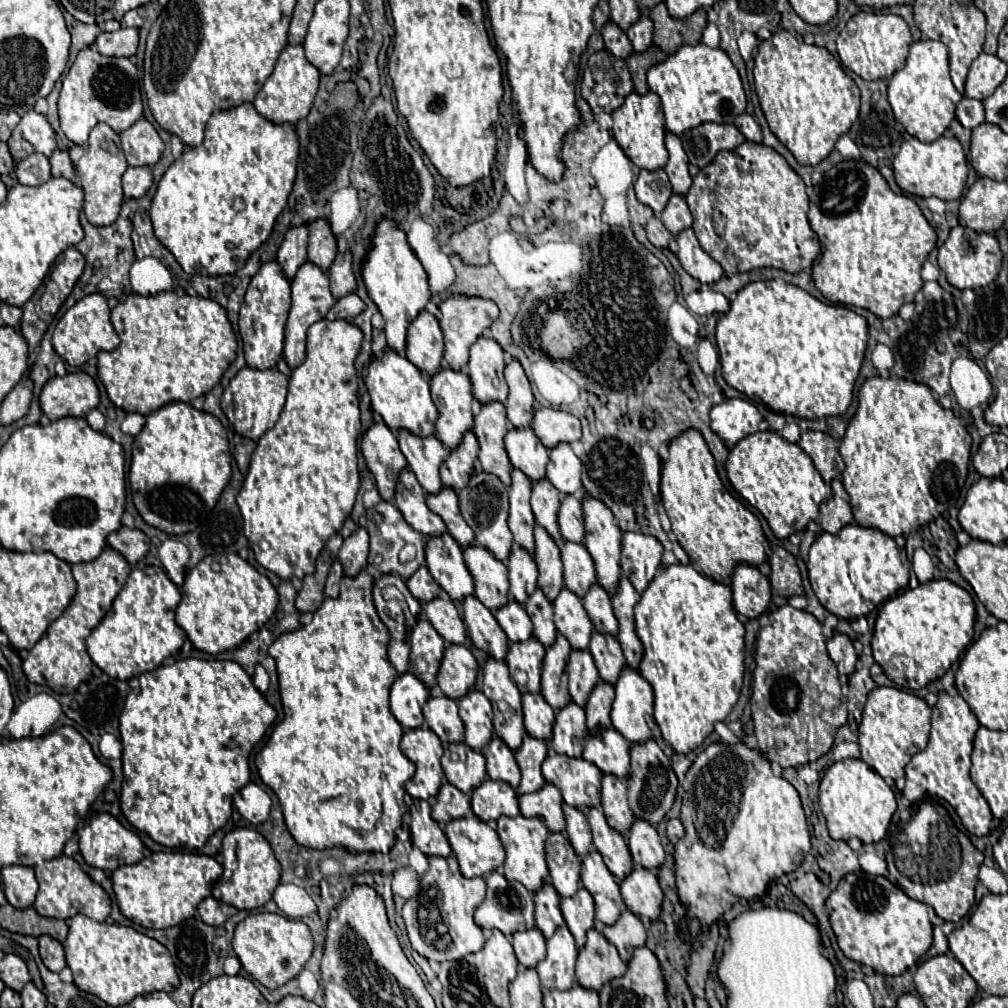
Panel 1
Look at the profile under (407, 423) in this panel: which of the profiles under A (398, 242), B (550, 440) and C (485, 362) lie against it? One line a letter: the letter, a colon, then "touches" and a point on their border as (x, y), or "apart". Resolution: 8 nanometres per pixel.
A: touches (396, 352)
B: apart
C: apart

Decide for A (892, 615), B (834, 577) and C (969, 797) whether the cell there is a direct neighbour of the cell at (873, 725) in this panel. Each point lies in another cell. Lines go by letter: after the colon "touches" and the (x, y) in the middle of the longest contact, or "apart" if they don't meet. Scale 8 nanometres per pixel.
A: touches (906, 689)
B: apart
C: touches (923, 748)

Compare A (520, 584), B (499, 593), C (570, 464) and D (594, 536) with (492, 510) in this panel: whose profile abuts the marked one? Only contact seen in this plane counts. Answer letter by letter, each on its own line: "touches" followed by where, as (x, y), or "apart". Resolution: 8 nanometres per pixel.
A: touches (509, 553)
B: touches (490, 552)
C: apart
D: apart

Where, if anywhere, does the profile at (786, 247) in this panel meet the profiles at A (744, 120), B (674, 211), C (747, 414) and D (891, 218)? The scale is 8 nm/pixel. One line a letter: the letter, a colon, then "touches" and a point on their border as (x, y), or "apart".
A: touches (753, 141)
B: touches (690, 211)
C: apart
D: touches (814, 232)

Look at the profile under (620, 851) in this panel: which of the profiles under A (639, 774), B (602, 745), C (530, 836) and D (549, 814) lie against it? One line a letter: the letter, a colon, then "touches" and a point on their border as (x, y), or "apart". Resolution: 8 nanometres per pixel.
A: apart
B: apart
C: apart
D: apart

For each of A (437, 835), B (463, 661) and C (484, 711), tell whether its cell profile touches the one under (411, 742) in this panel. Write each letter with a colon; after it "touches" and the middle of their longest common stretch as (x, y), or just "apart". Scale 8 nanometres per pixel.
A: touches (421, 798)
B: apart
C: apart

